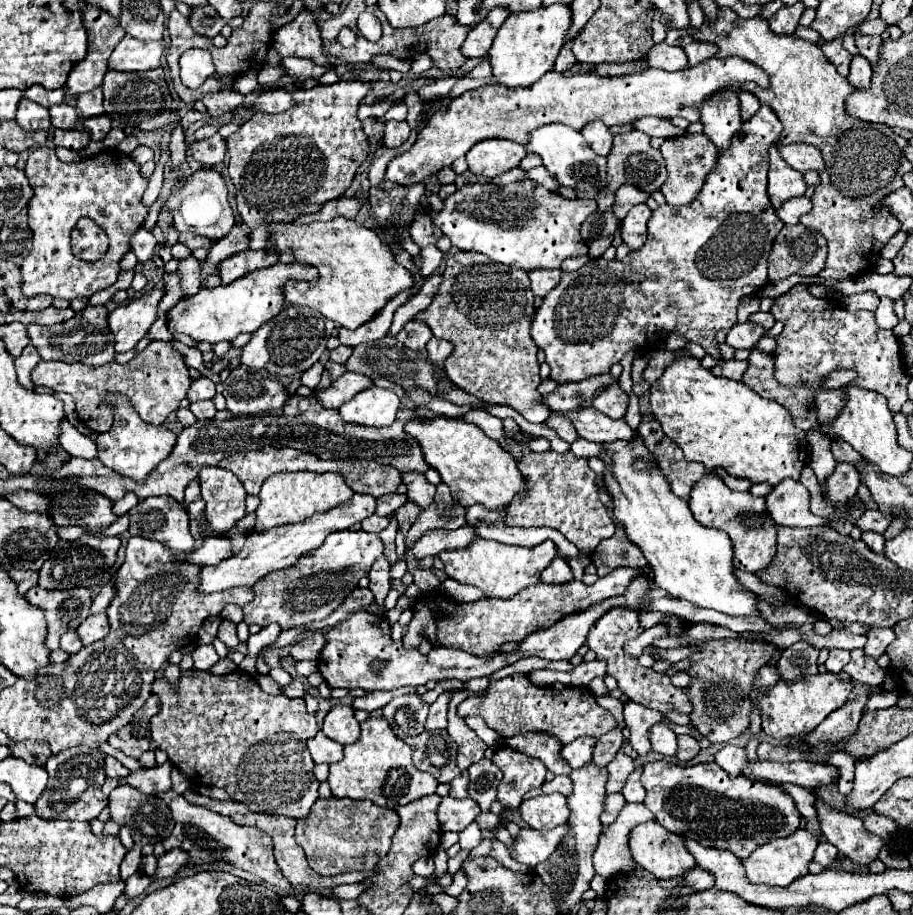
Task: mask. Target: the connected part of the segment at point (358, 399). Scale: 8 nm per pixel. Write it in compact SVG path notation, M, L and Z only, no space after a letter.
M371 387L357 393L351 401L341 405L339 415L347 423L385 427L395 421L397 409L399 397L393 391Z

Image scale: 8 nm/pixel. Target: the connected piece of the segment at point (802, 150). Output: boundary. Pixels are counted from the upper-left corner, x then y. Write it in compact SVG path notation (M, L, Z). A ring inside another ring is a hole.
M791 143L791 145L777 145L777 149L785 157L785 161L797 171L807 171L807 169L821 171L825 167L819 149L815 149L813 145Z

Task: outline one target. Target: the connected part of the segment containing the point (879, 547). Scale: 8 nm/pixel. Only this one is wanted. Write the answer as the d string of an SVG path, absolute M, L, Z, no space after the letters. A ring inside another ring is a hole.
M863 533L863 541L867 543L867 547L877 553L877 555L885 555L885 539L883 535L877 533Z

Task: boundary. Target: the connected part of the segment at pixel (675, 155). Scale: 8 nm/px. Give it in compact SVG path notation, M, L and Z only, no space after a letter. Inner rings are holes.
M683 133L679 137L669 137L661 145L661 155L667 161L667 185L663 185L661 193L665 195L669 205L687 205L701 193L707 175L715 169L717 149L711 145L709 137L703 133Z

